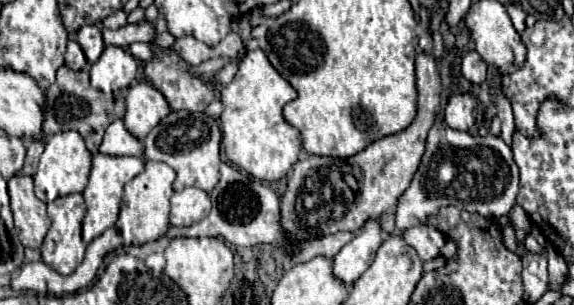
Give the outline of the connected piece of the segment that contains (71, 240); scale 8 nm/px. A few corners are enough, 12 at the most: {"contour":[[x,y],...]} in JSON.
{"contour":[[82,194],[47,204],[42,260],[72,274],[84,258]]}

